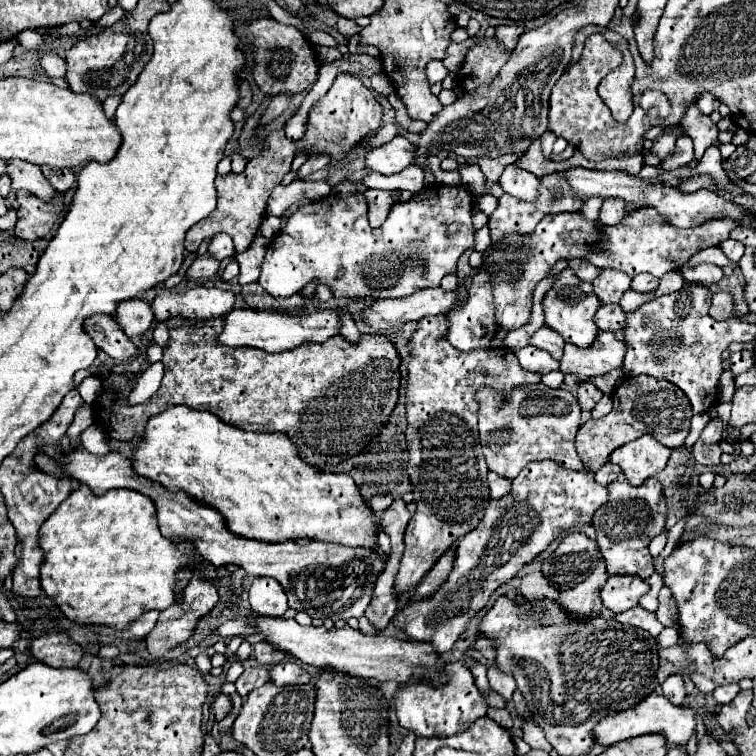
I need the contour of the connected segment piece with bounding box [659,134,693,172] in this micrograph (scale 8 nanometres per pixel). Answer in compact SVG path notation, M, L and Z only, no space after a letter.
M679 136L677 140L677 146L675 146L675 152L669 154L665 160L661 160L659 168L663 172L671 172L671 170L677 170L681 166L687 166L689 162L693 160L693 140L689 136Z

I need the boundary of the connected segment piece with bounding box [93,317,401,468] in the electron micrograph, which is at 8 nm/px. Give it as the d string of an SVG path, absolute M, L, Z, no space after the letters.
M169 318L167 320L169 324L169 342L165 346L165 356L161 358L163 366L165 366L165 376L163 376L163 384L161 388L157 390L157 394L153 394L147 402L143 404L137 404L137 406L129 406L127 404L127 398L129 398L129 392L133 390L135 386L135 374L133 372L123 372L127 378L131 378L131 386L125 388L125 390L113 390L113 388L107 388L107 390L101 390L99 396L95 398L93 402L93 414L95 414L95 424L109 436L109 438L115 438L115 440L121 440L121 442L131 442L133 438L143 438L145 436L145 426L147 426L147 420L159 412L165 412L167 408L171 406L177 406L177 404L185 404L189 408L195 408L195 410L209 410L211 414L215 414L219 420L223 420L225 424L231 424L231 426L237 426L237 428L243 428L243 430L277 430L277 432L283 432L291 438L291 442L295 444L299 456L319 468L319 466L325 466L325 464L339 464L355 454L359 454L365 444L369 444L369 440L373 436L377 436L377 432L381 432L381 428L385 426L385 422L389 420L395 404L397 404L397 396L399 396L399 354L395 352L395 346L385 338L385 336L361 336L361 342L359 344L347 344L341 336L335 336L333 340L325 342L325 344L301 344L301 348L293 348L289 352L281 352L281 354L265 354L257 348L229 348L229 346L223 346L217 342L217 335L224 327L223 318L213 318L207 320L207 322L195 322L195 320L185 320L185 318Z

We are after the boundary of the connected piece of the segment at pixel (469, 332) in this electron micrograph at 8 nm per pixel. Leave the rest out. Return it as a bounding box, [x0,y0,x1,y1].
[449,270,497,352]

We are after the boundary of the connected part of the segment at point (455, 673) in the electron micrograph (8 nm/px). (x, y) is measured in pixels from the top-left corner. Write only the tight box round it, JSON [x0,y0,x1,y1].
[395,662,487,736]

